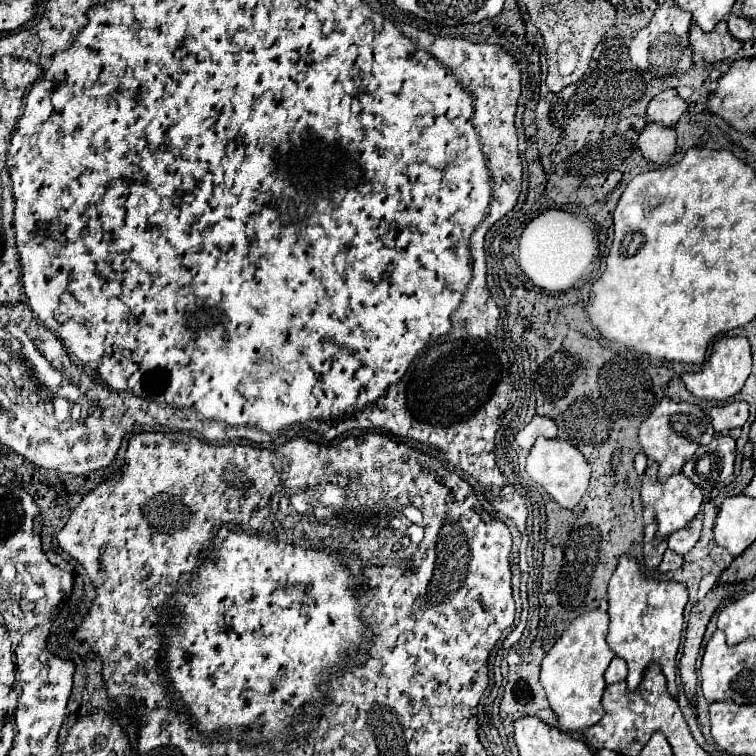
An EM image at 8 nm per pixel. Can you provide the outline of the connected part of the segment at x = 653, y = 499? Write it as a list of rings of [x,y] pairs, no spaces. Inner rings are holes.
[[[647,467],[645,477],[643,477],[643,487],[641,487],[641,499],[643,499],[643,505],[651,505],[655,509],[655,519],[659,527],[657,537],[665,539],[677,529],[685,527],[699,513],[699,507],[703,503],[703,493],[701,493],[701,487],[695,485],[683,473],[677,473],[675,477],[669,477],[667,481],[659,481],[655,479],[655,473],[649,473],[649,467]]]

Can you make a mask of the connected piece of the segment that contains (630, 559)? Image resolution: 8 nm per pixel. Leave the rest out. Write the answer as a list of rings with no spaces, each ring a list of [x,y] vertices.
[[[633,555],[619,557],[617,569],[609,579],[609,635],[607,643],[613,653],[627,661],[629,675],[627,685],[629,689],[637,689],[645,669],[651,663],[659,663],[663,675],[667,677],[669,693],[675,697],[675,655],[681,643],[681,629],[683,629],[683,609],[687,605],[687,589],[683,583],[665,581],[665,579],[649,579],[641,573],[639,563]]]

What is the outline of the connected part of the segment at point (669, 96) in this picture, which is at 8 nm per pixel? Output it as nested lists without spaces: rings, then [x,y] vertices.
[[[665,89],[655,99],[651,99],[647,107],[647,121],[649,123],[663,123],[665,127],[673,127],[679,117],[685,113],[687,103],[685,99],[677,97],[677,89]]]

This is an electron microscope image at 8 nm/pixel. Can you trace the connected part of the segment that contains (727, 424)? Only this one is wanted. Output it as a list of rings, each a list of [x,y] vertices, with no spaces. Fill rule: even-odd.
[[[733,401],[729,405],[711,409],[711,419],[717,433],[729,431],[733,427],[743,427],[747,417],[749,417],[749,403],[745,401]]]

